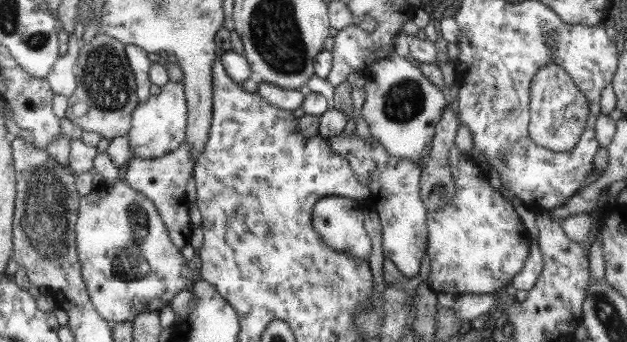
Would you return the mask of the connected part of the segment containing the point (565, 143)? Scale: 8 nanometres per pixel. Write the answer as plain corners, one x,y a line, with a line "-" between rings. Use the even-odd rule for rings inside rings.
547,65
532,82
532,116
529,131
533,140
549,150
573,150
588,124
591,103
562,66

